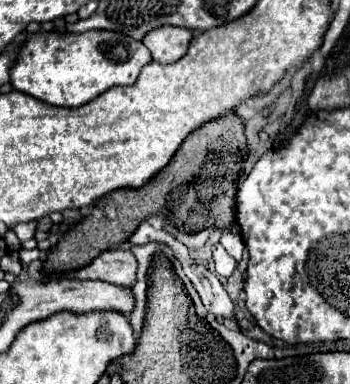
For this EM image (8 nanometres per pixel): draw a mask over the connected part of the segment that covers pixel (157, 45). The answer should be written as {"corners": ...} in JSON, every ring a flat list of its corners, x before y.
{"corners":[[159,26,143,36,143,44,159,64,177,62,189,48,193,32,179,26]]}

